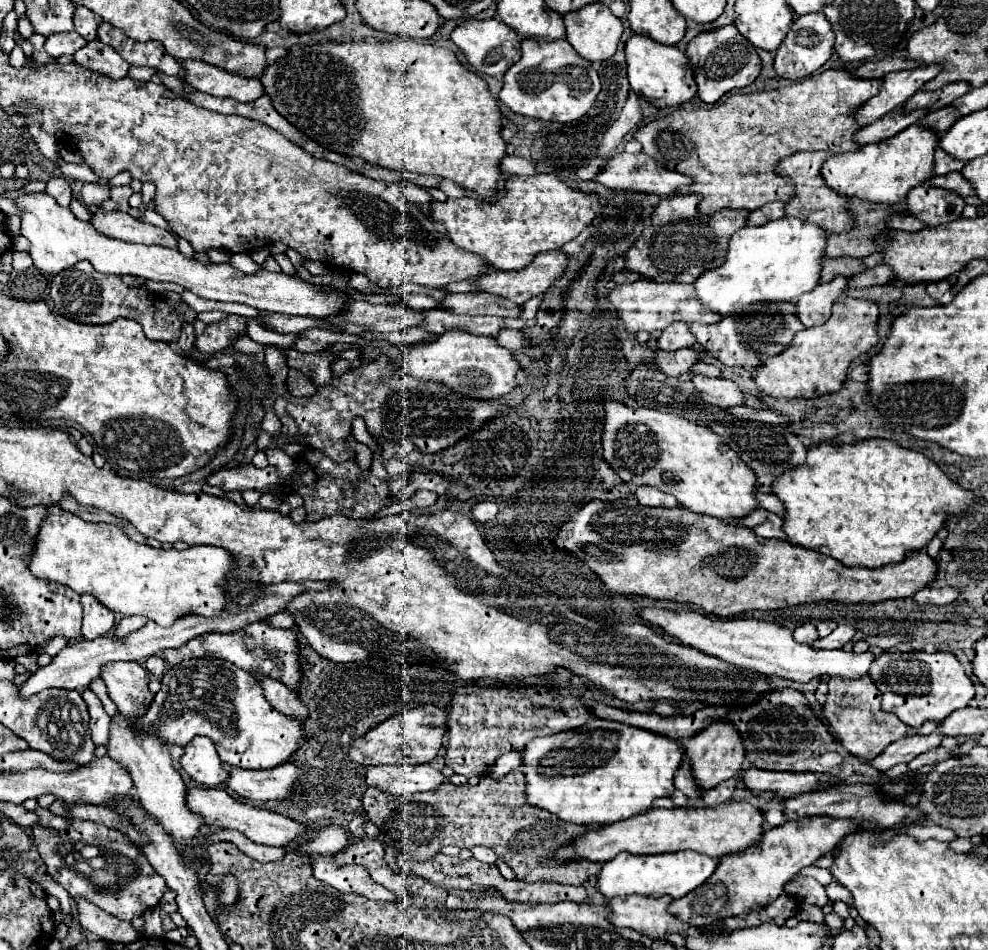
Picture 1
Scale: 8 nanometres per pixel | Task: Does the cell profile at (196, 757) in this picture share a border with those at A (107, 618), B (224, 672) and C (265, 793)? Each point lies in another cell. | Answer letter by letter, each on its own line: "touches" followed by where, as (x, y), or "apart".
A: apart
B: touches (213, 746)
C: touches (228, 774)

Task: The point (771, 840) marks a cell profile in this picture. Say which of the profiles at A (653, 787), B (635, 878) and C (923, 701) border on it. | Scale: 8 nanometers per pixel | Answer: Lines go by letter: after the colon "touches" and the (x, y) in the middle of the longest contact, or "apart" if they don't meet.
A: apart
B: touches (700, 884)
C: apart

